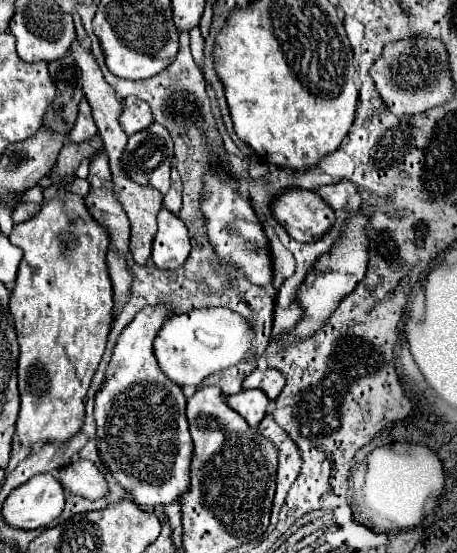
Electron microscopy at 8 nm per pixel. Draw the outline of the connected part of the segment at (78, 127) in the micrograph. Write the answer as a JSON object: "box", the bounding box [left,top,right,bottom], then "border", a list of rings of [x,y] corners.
{"box":[70,99,96,143],"border":[[[82,99],[80,109],[78,109],[76,125],[70,131],[70,141],[80,143],[80,141],[86,141],[86,139],[90,139],[94,135],[96,135],[96,123],[92,119],[92,109],[90,109],[90,103],[86,99]]]}

